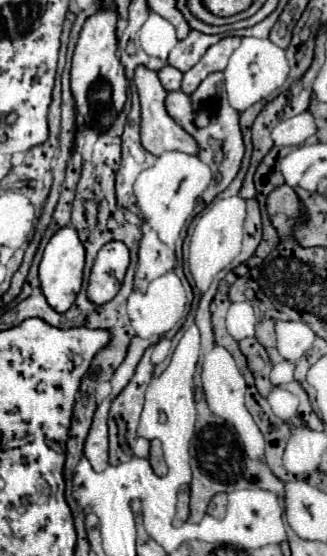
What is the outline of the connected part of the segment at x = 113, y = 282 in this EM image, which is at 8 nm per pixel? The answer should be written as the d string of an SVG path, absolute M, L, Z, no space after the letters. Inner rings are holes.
M122 241L106 243L98 251L90 273L88 299L96 305L108 303L118 293L124 281L128 263L130 263L130 253Z

